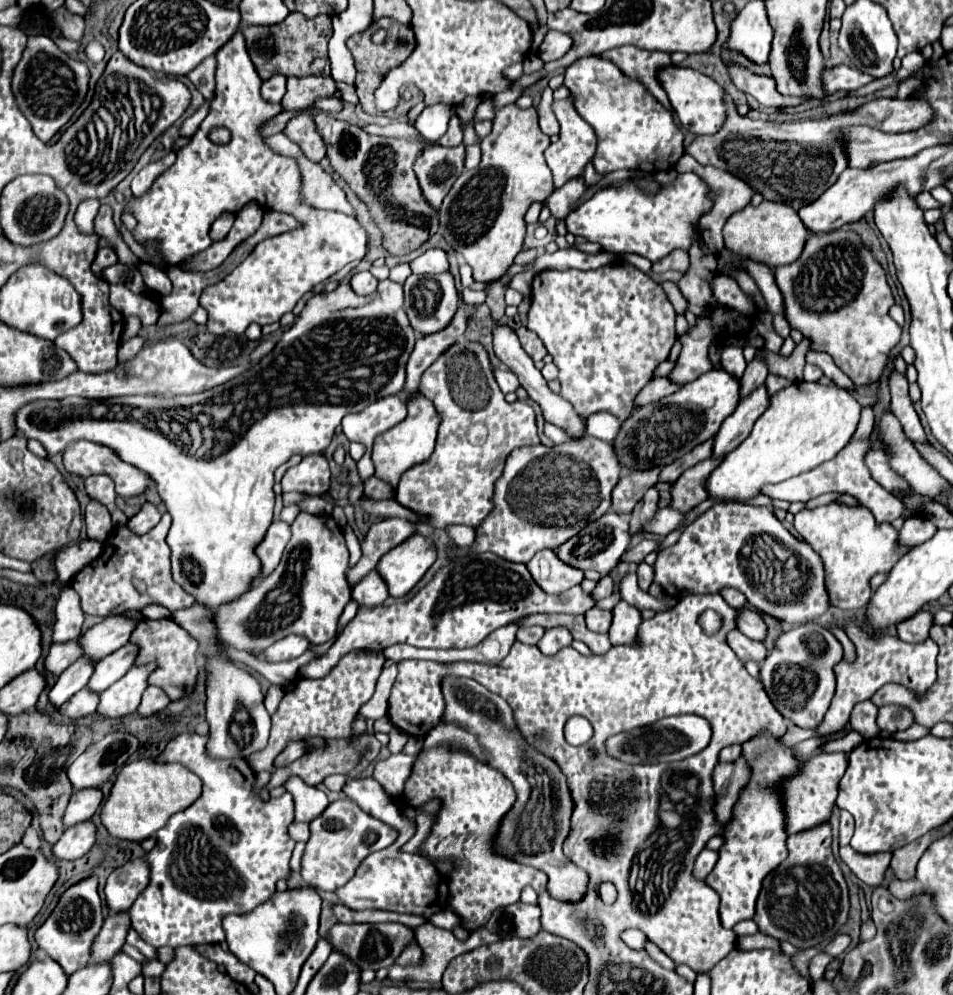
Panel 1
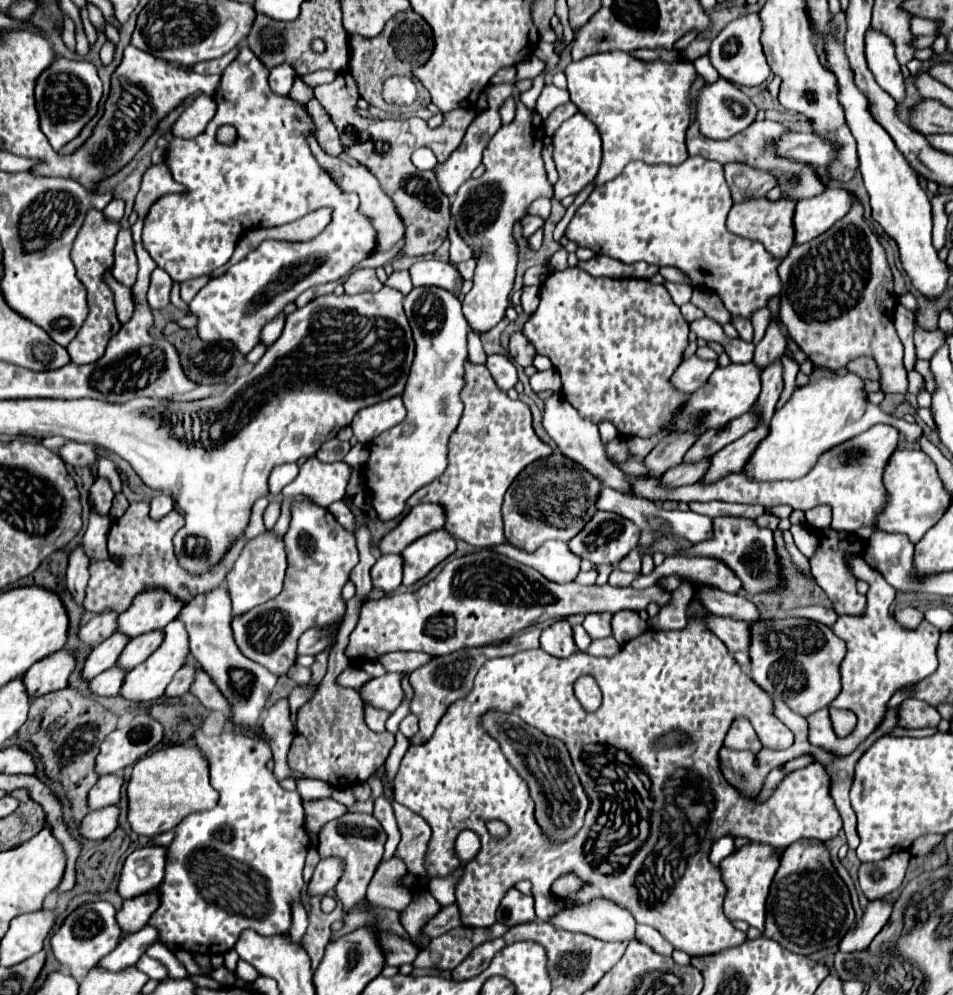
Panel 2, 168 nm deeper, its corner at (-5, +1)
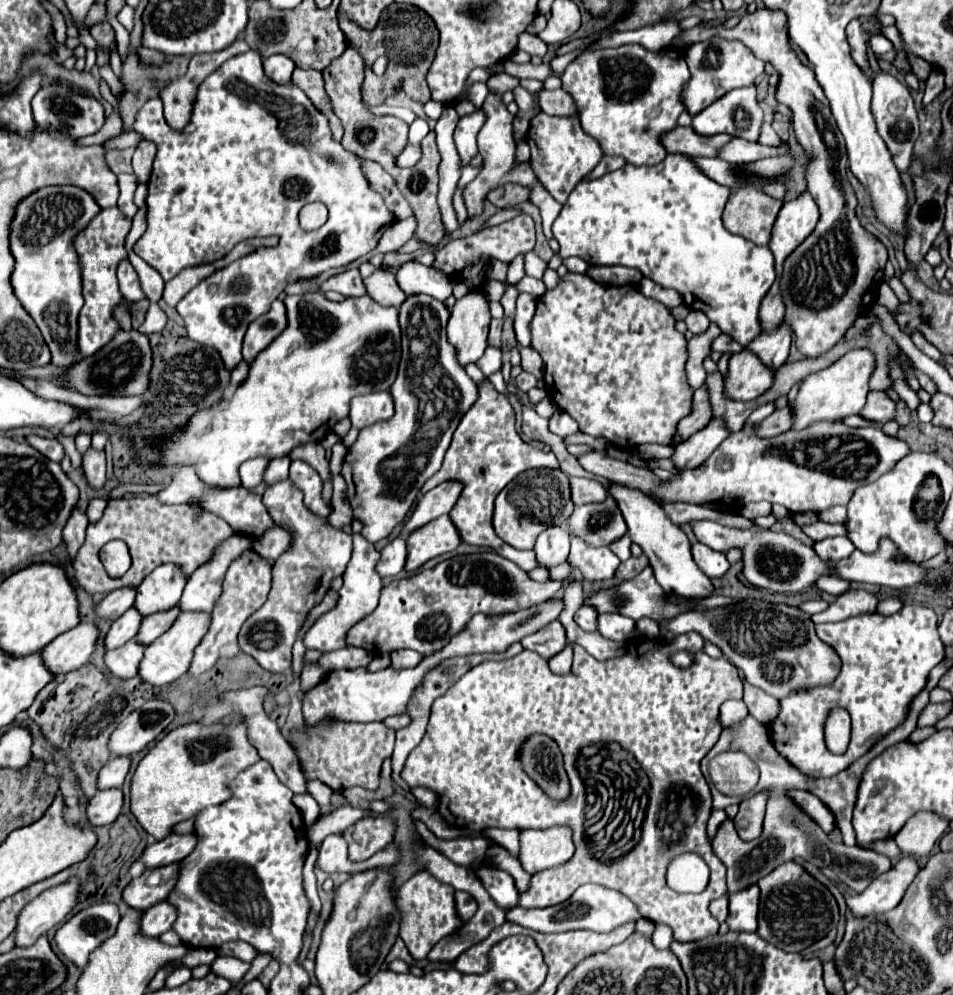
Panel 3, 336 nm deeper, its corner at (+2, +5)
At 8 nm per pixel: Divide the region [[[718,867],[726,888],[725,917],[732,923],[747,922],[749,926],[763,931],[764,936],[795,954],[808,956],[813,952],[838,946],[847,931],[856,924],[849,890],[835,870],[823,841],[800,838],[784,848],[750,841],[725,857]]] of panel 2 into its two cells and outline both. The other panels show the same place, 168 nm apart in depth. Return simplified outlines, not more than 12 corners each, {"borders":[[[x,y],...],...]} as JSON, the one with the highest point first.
{"borders":[[[823,841],[784,847],[763,935],[805,956],[856,916]],[[750,841],[719,863],[724,914],[764,931],[782,847]]]}

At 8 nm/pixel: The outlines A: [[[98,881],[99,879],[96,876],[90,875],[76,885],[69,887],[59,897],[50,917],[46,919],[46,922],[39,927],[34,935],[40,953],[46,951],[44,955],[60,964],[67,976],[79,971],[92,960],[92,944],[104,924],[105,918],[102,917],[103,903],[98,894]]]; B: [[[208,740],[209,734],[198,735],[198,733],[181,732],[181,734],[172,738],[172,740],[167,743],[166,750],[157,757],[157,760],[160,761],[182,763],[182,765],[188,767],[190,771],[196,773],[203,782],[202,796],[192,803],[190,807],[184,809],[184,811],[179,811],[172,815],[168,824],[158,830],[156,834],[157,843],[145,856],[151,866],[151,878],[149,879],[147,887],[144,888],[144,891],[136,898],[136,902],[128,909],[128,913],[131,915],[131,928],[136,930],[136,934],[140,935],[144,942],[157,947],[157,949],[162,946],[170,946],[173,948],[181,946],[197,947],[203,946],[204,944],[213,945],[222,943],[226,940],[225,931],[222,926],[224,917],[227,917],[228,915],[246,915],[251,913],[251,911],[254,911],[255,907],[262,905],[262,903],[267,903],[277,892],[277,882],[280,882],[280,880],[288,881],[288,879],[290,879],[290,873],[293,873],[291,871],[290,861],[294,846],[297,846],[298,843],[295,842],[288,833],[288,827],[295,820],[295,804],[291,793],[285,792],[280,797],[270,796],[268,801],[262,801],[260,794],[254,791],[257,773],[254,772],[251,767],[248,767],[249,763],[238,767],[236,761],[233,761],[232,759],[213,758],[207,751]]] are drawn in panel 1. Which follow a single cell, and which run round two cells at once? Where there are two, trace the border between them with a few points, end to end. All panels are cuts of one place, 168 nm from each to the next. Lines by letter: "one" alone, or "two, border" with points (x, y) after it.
A: one
B: one

